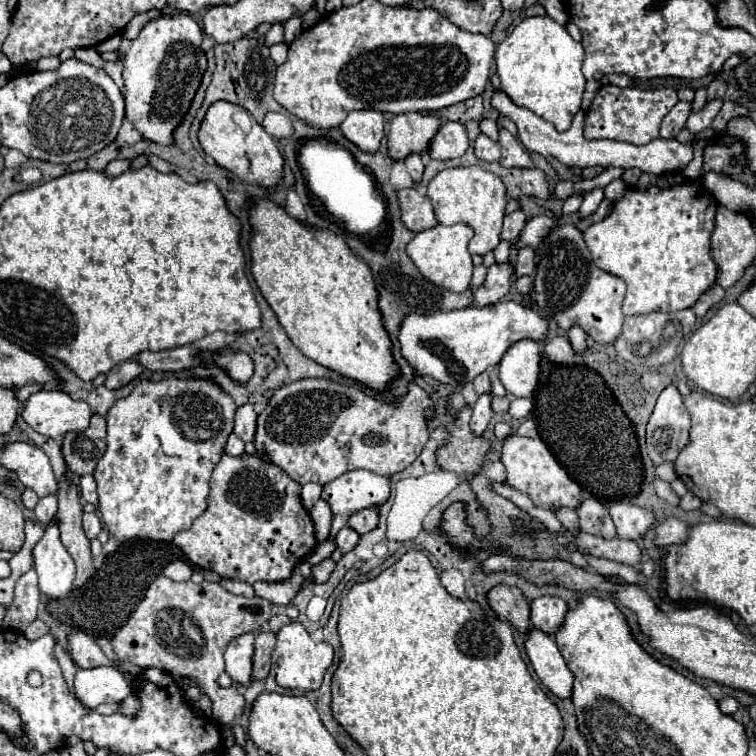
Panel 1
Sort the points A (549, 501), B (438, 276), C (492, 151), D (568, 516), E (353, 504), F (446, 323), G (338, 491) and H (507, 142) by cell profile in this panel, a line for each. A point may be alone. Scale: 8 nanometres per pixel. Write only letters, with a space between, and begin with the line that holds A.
A
B
C
D
E G
F
H

